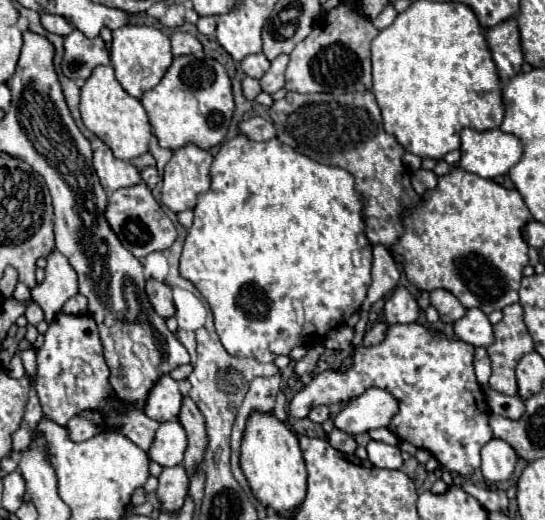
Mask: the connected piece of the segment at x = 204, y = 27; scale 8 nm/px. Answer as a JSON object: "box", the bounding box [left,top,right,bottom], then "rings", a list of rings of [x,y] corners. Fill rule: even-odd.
{"box":[197,16,217,34],"rings":[[[201,16],[199,22],[197,22],[197,30],[201,34],[213,34],[215,26],[217,26],[217,18],[215,16]]]}

